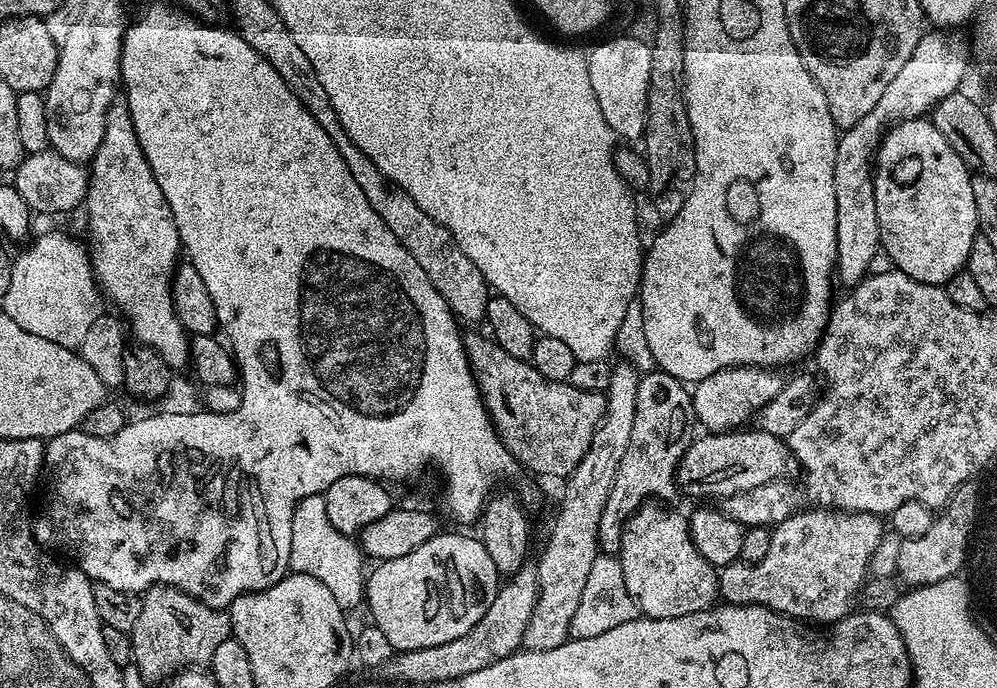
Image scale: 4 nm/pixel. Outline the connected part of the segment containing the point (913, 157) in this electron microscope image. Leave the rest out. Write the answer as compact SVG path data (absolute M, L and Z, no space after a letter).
M921 118L919 120L903 120L900 124L893 124L884 134L884 140L880 144L880 149L876 152L876 163L872 173L874 178L874 202L878 206L878 226L880 227L880 246L883 252L890 254L893 265L899 271L904 272L910 278L914 278L923 284L947 285L950 278L954 278L959 272L965 271L968 259L970 258L970 246L974 246L976 237L980 232L980 219L978 210L974 202L974 186L972 185L973 173L968 165L954 154L954 146L938 134L938 130L933 126L931 119Z

